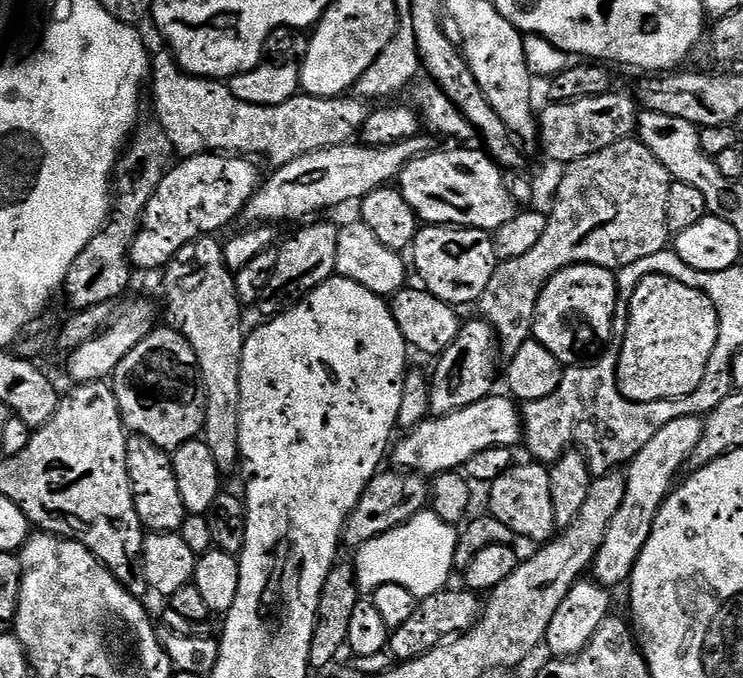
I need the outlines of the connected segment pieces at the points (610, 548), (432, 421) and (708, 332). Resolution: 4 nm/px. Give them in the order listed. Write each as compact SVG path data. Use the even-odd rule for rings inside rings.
M701 417L674 418L674 422L662 426L662 430L658 430L658 434L654 434L654 438L650 438L650 442L646 442L646 446L642 446L642 450L638 450L638 454L627 464L622 506L618 506L618 514L614 514L610 530L606 530L606 542L602 542L602 550L598 550L596 562L590 569L595 583L612 590L615 584L623 580L625 583L631 577L646 538L650 538L656 516L674 487L676 471L685 467L694 446L698 444L698 438L702 438L703 429L704 420Z
M493 394L474 402L449 416L438 416L423 420L418 427L395 441L390 452L397 469L423 474L435 478L442 472L455 472L463 469L474 454L491 448L512 448L522 440L522 412L511 395ZM517 407L517 408L516 408ZM400 440L400 441L399 441Z
M647 275L635 287L631 296L627 328L621 337L622 346L618 348L616 378L619 392L636 402L676 400L690 395L705 377L706 366L709 365L710 356L717 345L719 333L717 308L708 295L664 275Z

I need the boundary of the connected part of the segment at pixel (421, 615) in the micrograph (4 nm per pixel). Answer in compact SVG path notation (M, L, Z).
M449 586L444 591L428 596L417 603L414 614L410 614L402 626L391 629L387 651L393 661L413 660L430 650L434 650L449 638L468 632L480 619L482 600L477 593Z

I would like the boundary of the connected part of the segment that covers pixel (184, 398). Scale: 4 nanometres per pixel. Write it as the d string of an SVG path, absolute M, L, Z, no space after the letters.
M153 327L152 333L118 362L110 383L114 398L118 398L120 417L129 433L150 438L154 446L165 450L174 450L203 433L206 394L198 358L190 342L173 328Z

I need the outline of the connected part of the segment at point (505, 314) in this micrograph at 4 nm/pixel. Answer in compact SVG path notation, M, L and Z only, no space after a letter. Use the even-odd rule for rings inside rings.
M616 140L606 146L606 150L598 150L586 158L575 160L573 164L567 165L563 172L564 177L556 188L556 201L552 204L552 212L547 213L548 221L542 238L538 238L538 243L532 249L526 250L522 258L499 261L490 283L486 290L482 290L478 301L479 315L496 331L498 352L504 358L518 354L524 343L533 339L532 327L538 298L550 277L575 264L593 264L619 270L642 258L650 258L650 254L665 251L670 244L666 222L666 197L670 195L673 178L666 166L662 166L662 162L658 162L658 158L650 154L650 150L641 140Z

